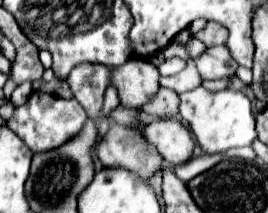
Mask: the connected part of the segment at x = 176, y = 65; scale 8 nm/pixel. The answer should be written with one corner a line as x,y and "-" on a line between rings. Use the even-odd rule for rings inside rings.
166,59
166,61
158,67
158,71
160,71
160,75
176,75
176,73
180,73
184,67
186,67
186,61
182,61
182,59

